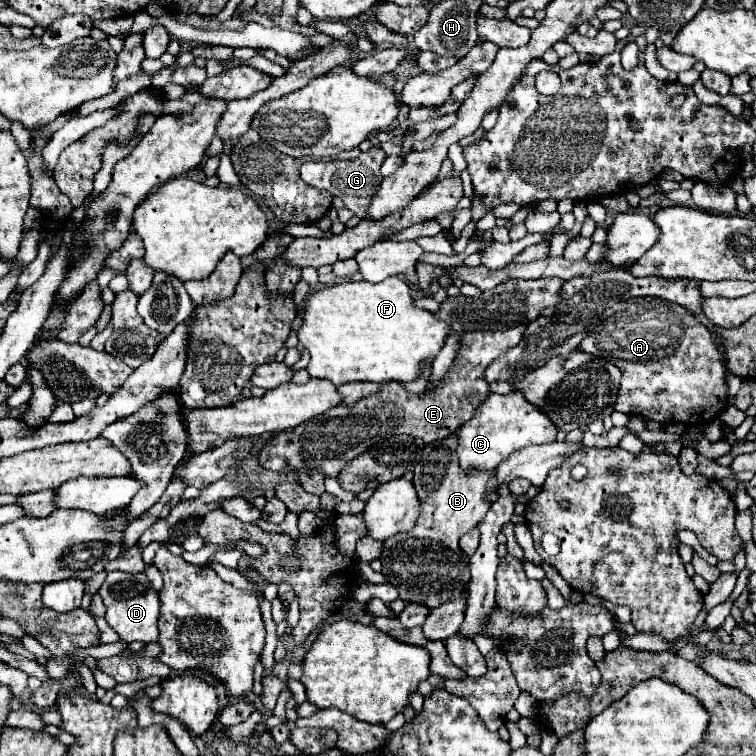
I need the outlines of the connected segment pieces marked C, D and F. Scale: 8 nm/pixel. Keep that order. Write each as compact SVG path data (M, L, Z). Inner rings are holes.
M518 392L510 394L488 394L488 398L478 406L474 416L464 422L456 436L458 436L458 462L464 472L478 470L494 470L494 466L500 464L500 460L508 458L512 452L528 446L528 444L546 444L556 440L556 426L548 420L546 414L542 414L536 406L526 402L526 398Z
M108 572L104 584L100 586L100 596L106 606L106 622L110 628L120 636L120 640L130 642L156 642L158 640L158 614L160 614L160 600L158 594L152 590L150 582L146 580L144 572L140 574L126 574L126 572Z
M390 276L376 284L370 284L366 280L348 280L312 290L304 304L302 326L296 334L300 344L310 352L310 362L306 366L310 378L324 378L334 386L346 382L412 382L420 374L420 362L424 358L432 362L440 352L448 336L448 324L436 320L432 312L416 308L412 304L408 284L398 276Z

